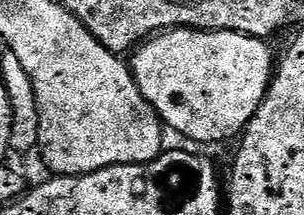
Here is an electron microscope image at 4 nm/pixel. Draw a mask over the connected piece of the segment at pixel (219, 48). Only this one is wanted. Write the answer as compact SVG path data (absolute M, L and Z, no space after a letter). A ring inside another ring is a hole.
M179 28L159 32L143 41L141 45L133 51L132 69L140 92L145 95L152 104L158 117L162 119L167 127L179 130L182 134L187 134L194 142L226 142L229 138L237 139L246 129L246 125L254 119L256 112L262 107L262 101L270 91L270 83L276 74L276 58L274 62L274 50L270 47L271 43L264 38L254 38L250 34L241 34L235 30L188 30Z

